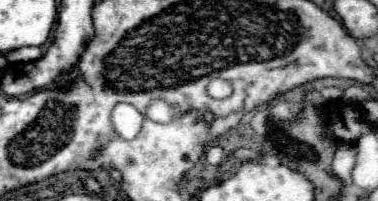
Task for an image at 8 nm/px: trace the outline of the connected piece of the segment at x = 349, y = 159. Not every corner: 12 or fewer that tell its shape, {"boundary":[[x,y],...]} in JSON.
{"boundary":[[341,144],[335,152],[333,172],[351,184],[357,152],[351,144]]}

